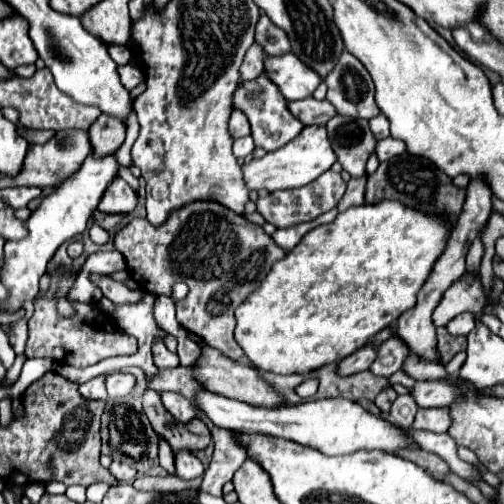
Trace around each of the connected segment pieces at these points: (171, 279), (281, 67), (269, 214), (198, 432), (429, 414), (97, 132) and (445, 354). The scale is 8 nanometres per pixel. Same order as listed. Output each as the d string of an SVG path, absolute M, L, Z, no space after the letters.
M212 199L192 201L170 213L162 225L150 225L144 217L134 217L114 237L114 245L122 251L132 279L142 291L152 295L172 295L172 285L184 281L190 291L182 301L176 301L178 323L218 349L228 359L240 359L242 347L234 339L234 311L254 293L272 263L286 257L272 237L244 215L218 205Z
M286 53L282 57L266 57L264 69L288 101L312 97L312 93L322 83L322 77L298 61L294 53Z
M328 169L316 181L312 181L310 185L274 191L270 193L270 197L260 197L256 205L258 205L258 213L262 213L268 223L272 223L280 229L280 227L290 227L290 225L298 225L298 223L304 223L304 221L312 221L318 215L334 209L338 205L338 201L342 199L344 191L346 191L346 181L340 177L340 173L334 173L334 171Z
M148 389L144 393L142 405L144 405L144 411L146 411L154 431L170 443L174 453L178 449L190 449L190 451L204 449L210 443L210 431L204 425L204 421L198 417L194 417L190 423L176 421L174 415L164 409L158 391Z
M434 407L434 409L420 409L414 419L416 429L428 429L434 433L446 433L446 429L452 425L450 421L450 409L448 407Z
M100 115L98 121L94 121L94 125L88 129L88 135L94 157L114 155L116 149L124 143L126 125L122 125L122 121L114 121L112 117Z
M445 327L436 329L436 337L438 339L438 351L440 351L440 361L446 365L458 351L466 349L466 337L451 336Z

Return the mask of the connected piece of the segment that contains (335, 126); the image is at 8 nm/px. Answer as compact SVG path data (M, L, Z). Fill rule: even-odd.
M336 115L326 123L326 131L336 153L336 161L352 175L366 175L366 159L376 147L376 139L368 129L368 123L360 117Z

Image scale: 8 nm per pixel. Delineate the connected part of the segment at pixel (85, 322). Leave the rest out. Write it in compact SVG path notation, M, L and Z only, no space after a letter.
M38 297L34 301L34 315L28 321L28 343L26 343L26 357L52 357L68 361L68 353L74 353L74 367L88 367L106 357L116 355L134 355L138 351L138 341L132 335L126 335L112 327L112 321L106 319L98 311L96 305L74 305L76 315L72 319L64 319L56 311L54 301L46 301Z

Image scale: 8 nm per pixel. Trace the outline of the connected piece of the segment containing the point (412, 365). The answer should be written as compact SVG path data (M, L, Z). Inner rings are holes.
M414 353L408 355L406 365L402 367L410 377L422 381L422 379L454 379L444 369L444 365L426 365L426 361L418 361Z

